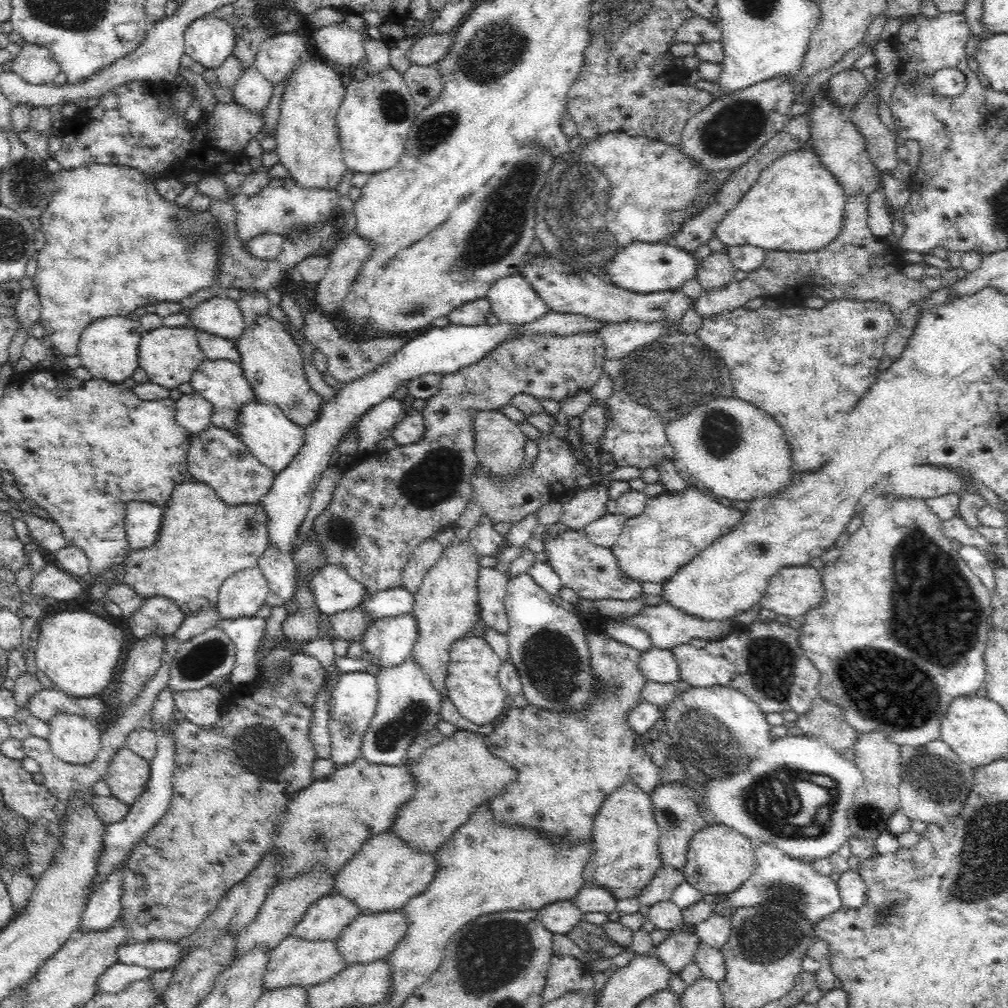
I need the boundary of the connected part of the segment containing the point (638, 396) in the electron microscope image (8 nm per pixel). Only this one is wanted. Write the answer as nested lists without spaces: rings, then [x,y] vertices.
[[[671,332],[639,346],[628,356],[621,359],[621,368],[618,376],[613,380],[612,394],[606,400],[606,422],[602,438],[595,442],[599,453],[610,453],[618,467],[634,466],[640,471],[657,467],[665,459],[675,459],[674,449],[667,439],[664,426],[672,418],[680,414],[688,414],[694,406],[698,406],[705,398],[730,398],[735,396],[732,381],[729,380],[728,367],[720,361],[718,353],[708,348],[696,333],[686,334]]]

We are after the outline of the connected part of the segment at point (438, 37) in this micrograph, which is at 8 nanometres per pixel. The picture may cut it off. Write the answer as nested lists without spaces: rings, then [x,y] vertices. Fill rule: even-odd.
[[[426,33],[419,36],[416,45],[407,53],[407,58],[411,65],[432,66],[441,62],[448,55],[449,48],[453,46],[452,33],[435,34],[434,36]]]

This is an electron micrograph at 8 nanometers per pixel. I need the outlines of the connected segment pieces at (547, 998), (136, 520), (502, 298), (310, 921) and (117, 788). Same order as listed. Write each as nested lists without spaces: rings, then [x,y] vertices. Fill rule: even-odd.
[[[554,955],[548,965],[542,1007],[573,991],[594,990],[594,978],[586,963],[578,958]]]
[[[132,502],[128,504],[125,519],[129,549],[142,550],[152,546],[161,528],[163,509],[156,504]]]
[[[518,272],[494,282],[486,298],[492,305],[491,312],[494,312],[501,322],[525,325],[551,311],[548,305],[540,300],[532,285],[528,285],[528,281],[524,281],[524,277],[520,277]]]
[[[334,891],[307,908],[291,936],[298,939],[338,939],[342,930],[360,914],[359,907],[351,899]]]
[[[126,747],[113,754],[103,776],[111,795],[128,805],[136,802],[136,798],[146,790],[149,778],[150,763]]]

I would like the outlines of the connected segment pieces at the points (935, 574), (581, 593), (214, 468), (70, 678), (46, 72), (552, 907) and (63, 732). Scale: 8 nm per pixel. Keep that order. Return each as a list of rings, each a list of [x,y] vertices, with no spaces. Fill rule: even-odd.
[[[886,496],[886,498],[888,498],[890,510],[888,510],[888,506],[868,506],[862,512],[862,526],[854,534],[850,535],[850,540],[846,544],[840,547],[840,556],[834,562],[824,564],[820,572],[825,591],[824,600],[816,610],[810,610],[804,614],[804,623],[798,631],[800,648],[820,673],[817,686],[819,696],[826,702],[835,704],[843,712],[844,720],[857,734],[869,734],[874,730],[882,731],[884,735],[888,735],[888,739],[892,743],[903,749],[906,745],[924,746],[928,742],[941,739],[940,720],[948,712],[951,702],[956,697],[975,694],[976,690],[984,687],[982,686],[986,674],[984,652],[986,642],[988,642],[988,628],[992,625],[992,608],[991,595],[980,579],[972,573],[968,563],[960,557],[958,551],[954,550],[952,541],[942,535],[942,518],[938,518],[939,514],[932,513],[932,510],[926,504],[926,500],[920,498],[896,498],[896,496]],[[918,594],[926,602],[918,602]],[[876,652],[886,654],[886,666],[876,666],[874,664]]]
[[[584,531],[562,532],[544,545],[545,561],[556,571],[561,585],[572,589],[580,599],[631,601],[642,597],[641,583],[619,569],[612,549],[592,545]]]
[[[210,425],[197,435],[190,435],[185,462],[196,483],[204,483],[228,505],[259,505],[275,480],[270,468],[260,463],[252,451],[230,430]]]
[[[59,612],[39,622],[39,639],[34,647],[37,670],[44,672],[70,698],[90,698],[100,696],[114,683],[116,668],[124,652],[124,634],[114,624],[94,616],[89,612]]]
[[[27,43],[9,65],[24,82],[33,85],[52,82],[61,72],[58,62],[48,48]]]
[[[571,900],[556,901],[539,909],[539,918],[543,925],[554,934],[568,934],[582,921],[584,912]]]
[[[55,714],[48,723],[52,752],[64,762],[88,766],[101,752],[99,726],[78,714]]]

